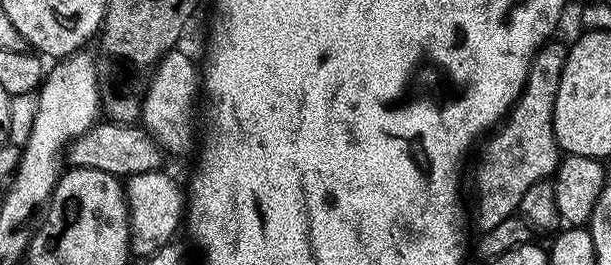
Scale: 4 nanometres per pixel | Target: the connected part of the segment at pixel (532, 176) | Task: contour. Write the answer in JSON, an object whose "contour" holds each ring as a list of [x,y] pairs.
{"contour":[[[557,40],[546,42],[537,51],[525,86],[521,90],[521,95],[517,97],[517,101],[513,103],[512,110],[505,115],[500,125],[480,143],[480,146],[482,145],[481,155],[478,156],[477,167],[473,170],[473,206],[471,202],[471,214],[472,217],[473,214],[477,217],[478,231],[490,230],[495,228],[495,224],[514,217],[520,211],[521,201],[527,188],[531,188],[531,184],[546,181],[557,169],[559,147],[553,131],[553,113],[555,112],[555,96],[559,92],[559,80],[563,76],[565,51],[566,47],[560,46]]]}

